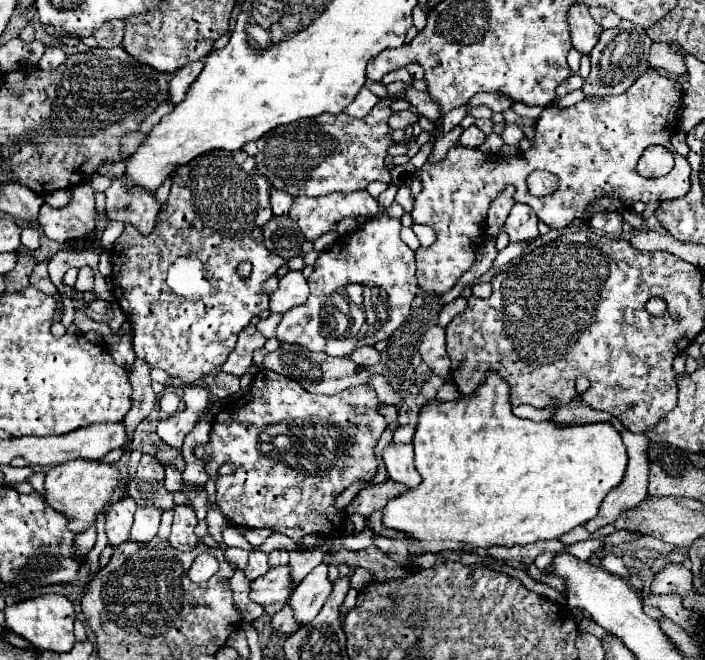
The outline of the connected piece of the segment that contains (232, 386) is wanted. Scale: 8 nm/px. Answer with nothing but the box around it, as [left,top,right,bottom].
[210,372,240,398]

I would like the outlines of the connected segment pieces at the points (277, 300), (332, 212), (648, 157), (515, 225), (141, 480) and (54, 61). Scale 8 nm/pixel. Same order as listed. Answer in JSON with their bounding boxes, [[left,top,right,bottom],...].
[[270,270,308,314],[290,192,378,242],[638,146,672,178],[506,204,540,242],[128,456,176,510],[38,48,66,70]]

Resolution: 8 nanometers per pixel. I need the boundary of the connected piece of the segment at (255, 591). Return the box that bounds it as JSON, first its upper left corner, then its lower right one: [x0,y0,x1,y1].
[250,566,290,614]

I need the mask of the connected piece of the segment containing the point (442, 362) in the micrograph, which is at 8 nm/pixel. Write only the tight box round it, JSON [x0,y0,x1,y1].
[420,326,450,380]

